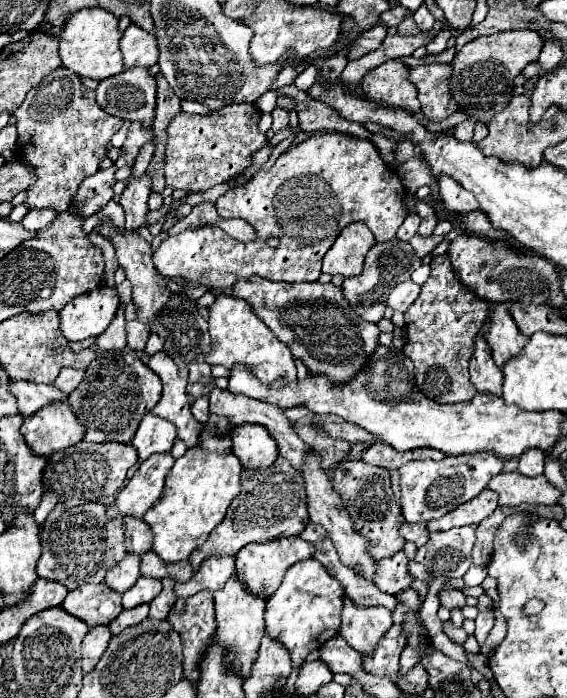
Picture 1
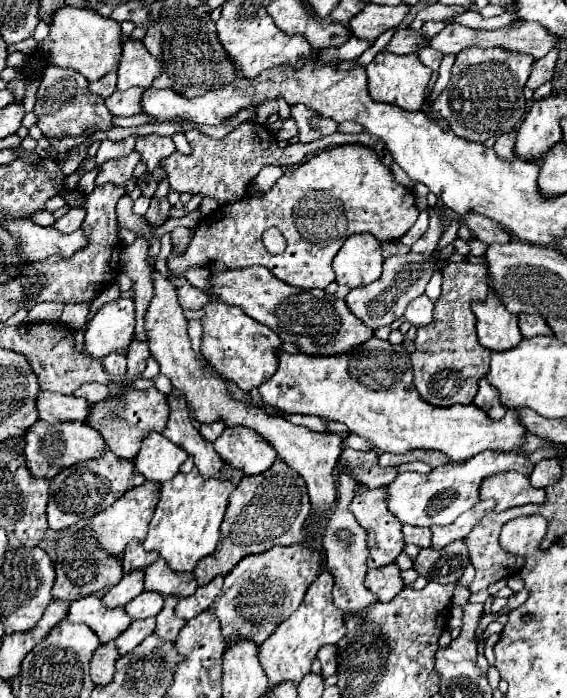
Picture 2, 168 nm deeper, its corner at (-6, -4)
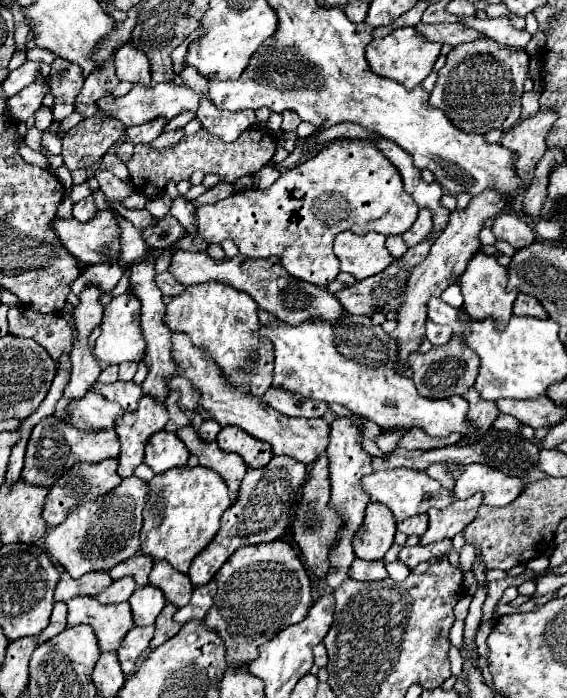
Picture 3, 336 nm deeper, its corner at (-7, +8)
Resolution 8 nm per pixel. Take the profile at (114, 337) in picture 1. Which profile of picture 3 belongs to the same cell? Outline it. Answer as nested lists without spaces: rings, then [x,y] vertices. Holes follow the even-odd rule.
[[[114,364],[106,366],[106,368],[102,370],[102,374],[98,376],[98,382],[100,382],[100,384],[112,384],[112,382],[116,382],[116,380],[118,380],[118,366],[114,366]]]

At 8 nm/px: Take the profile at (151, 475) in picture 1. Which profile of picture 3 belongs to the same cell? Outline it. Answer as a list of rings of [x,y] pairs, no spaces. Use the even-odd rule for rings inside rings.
[[[136,476],[124,478],[114,490],[110,490],[108,494],[100,496],[100,498],[94,500],[94,502],[86,502],[86,504],[76,506],[60,526],[50,528],[50,530],[46,532],[46,538],[44,538],[44,550],[46,550],[72,578],[80,578],[80,576],[86,574],[86,572],[108,572],[112,566],[116,566],[116,564],[128,560],[130,556],[134,556],[134,554],[138,552],[138,546],[140,546],[138,534],[140,534],[142,508],[144,508],[144,504],[146,504],[146,498],[148,498],[148,484],[146,484],[146,482],[142,482],[142,480],[136,478]]]

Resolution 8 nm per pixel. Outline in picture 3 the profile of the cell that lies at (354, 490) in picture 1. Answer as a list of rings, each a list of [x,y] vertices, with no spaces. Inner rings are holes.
[[[368,504],[364,522],[354,534],[352,548],[362,560],[382,560],[394,542],[396,520],[382,504]]]

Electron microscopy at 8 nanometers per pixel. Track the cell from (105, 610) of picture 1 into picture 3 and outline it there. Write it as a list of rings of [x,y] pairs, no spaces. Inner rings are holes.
[[[76,596],[76,600],[68,600],[66,604],[68,604],[68,626],[78,626],[78,624],[92,626],[92,630],[98,638],[98,644],[100,644],[100,652],[116,652],[120,648],[124,636],[128,634],[128,630],[134,626],[132,614],[128,612],[128,602],[102,606],[102,604],[98,604],[96,598]]]

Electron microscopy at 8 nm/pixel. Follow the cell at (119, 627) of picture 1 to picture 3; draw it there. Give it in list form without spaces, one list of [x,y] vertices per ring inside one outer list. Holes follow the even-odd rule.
[[[148,626],[148,628],[132,628],[128,632],[128,636],[124,638],[124,644],[116,654],[118,654],[118,660],[122,664],[122,672],[126,678],[130,678],[132,674],[138,672],[136,660],[140,658],[140,654],[144,650],[148,650],[152,636],[154,636],[154,626]]]

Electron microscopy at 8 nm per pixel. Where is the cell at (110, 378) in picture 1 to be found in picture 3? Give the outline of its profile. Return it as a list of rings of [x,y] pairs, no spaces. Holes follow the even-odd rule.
[[[140,400],[138,412],[126,412],[116,424],[116,434],[120,438],[120,456],[118,456],[118,476],[128,478],[134,474],[134,468],[144,462],[144,446],[148,438],[160,432],[168,422],[168,412],[162,404],[154,400]]]

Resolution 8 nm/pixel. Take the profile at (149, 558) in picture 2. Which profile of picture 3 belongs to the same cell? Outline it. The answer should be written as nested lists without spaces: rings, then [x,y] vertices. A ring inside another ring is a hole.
[[[136,554],[136,556],[132,556],[132,560],[126,560],[124,564],[118,564],[116,568],[112,568],[110,578],[120,580],[124,576],[132,576],[138,586],[144,586],[144,584],[148,584],[148,574],[150,574],[152,566],[154,566],[154,560],[150,556]]]

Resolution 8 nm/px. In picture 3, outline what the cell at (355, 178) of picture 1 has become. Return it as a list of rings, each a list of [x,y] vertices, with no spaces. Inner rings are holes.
[[[334,140],[312,160],[286,170],[268,190],[244,190],[236,192],[216,204],[204,204],[196,208],[198,234],[208,244],[220,244],[230,238],[240,254],[248,258],[270,258],[280,256],[282,266],[298,280],[314,286],[328,286],[340,272],[340,262],[332,250],[336,234],[350,230],[354,234],[380,232],[384,236],[404,234],[416,220],[418,208],[408,192],[404,192],[400,174],[392,162],[372,144],[364,140]]]

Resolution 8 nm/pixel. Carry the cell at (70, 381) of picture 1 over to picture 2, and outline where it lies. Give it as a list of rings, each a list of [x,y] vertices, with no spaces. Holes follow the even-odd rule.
[[[91,382],[91,384],[83,384],[81,388],[77,388],[75,396],[83,396],[87,402],[95,402],[95,400],[105,400],[109,392],[107,392],[107,386]]]

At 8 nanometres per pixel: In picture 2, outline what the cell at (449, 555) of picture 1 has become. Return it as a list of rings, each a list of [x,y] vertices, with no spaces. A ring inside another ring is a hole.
[[[455,540],[441,550],[423,548],[415,558],[413,568],[427,580],[435,580],[439,584],[451,584],[461,578],[467,564],[471,564],[467,544],[465,540]]]

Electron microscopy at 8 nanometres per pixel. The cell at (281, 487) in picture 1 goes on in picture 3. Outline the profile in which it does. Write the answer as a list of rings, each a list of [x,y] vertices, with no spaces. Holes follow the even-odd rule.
[[[274,456],[268,466],[258,468],[258,470],[248,470],[242,486],[240,486],[240,496],[236,504],[232,504],[222,520],[220,520],[220,530],[216,532],[214,540],[194,558],[190,566],[190,582],[194,588],[208,584],[214,574],[222,568],[222,564],[242,546],[254,546],[262,542],[274,542],[280,538],[284,532],[288,532],[292,524],[292,512],[296,504],[300,502],[300,488],[306,480],[306,464],[294,460],[292,456]]]

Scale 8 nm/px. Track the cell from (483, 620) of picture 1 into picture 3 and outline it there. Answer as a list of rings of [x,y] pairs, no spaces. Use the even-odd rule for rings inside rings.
[[[540,554],[538,558],[532,558],[526,562],[526,568],[531,569],[537,573],[543,573],[549,567],[549,557],[546,554]]]

